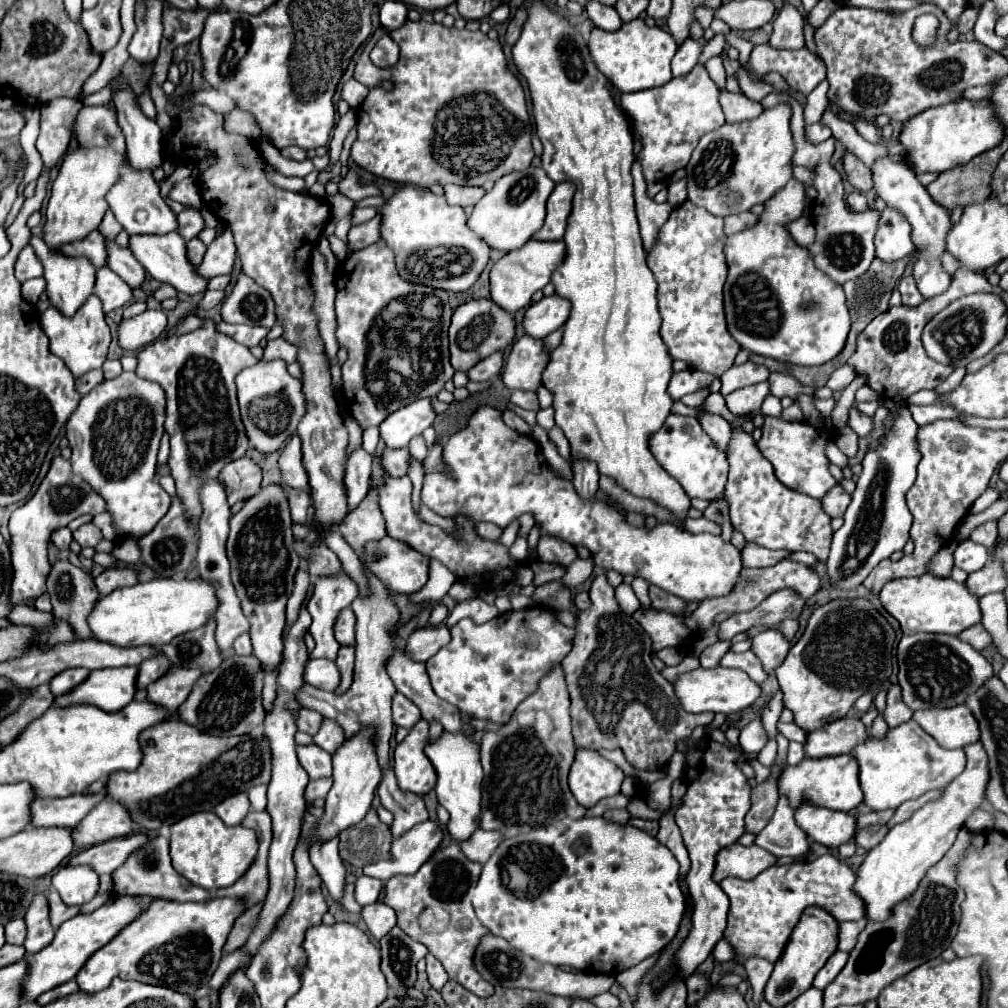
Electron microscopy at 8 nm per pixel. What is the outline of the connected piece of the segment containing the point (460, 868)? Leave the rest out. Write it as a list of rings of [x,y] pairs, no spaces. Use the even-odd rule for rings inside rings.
[[[460,845],[440,847],[414,875],[394,875],[386,887],[386,905],[398,915],[398,927],[414,941],[428,947],[428,951],[444,965],[452,981],[460,983],[478,997],[490,997],[494,987],[486,983],[474,969],[472,957],[482,935],[488,929],[478,921],[472,907],[472,891],[480,877],[480,863],[464,857]]]

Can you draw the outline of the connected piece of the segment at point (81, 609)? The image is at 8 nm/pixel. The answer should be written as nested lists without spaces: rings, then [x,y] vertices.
[[[60,559],[48,573],[46,589],[52,599],[52,613],[58,619],[66,619],[80,639],[92,639],[86,619],[98,599],[94,579],[70,561]]]

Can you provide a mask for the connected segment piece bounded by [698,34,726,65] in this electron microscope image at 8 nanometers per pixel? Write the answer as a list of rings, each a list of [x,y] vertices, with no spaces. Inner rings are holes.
[[[716,34],[711,41],[703,45],[698,64],[704,65],[710,58],[720,55],[725,43],[725,36],[723,34]]]

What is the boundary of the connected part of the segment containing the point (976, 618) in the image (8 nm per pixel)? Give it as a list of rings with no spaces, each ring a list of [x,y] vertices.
[[[930,573],[920,577],[902,577],[888,581],[880,591],[882,607],[898,619],[902,633],[948,633],[960,635],[964,629],[980,623],[982,613],[978,605],[978,597],[972,595],[964,583],[956,583],[954,579],[938,579]]]

